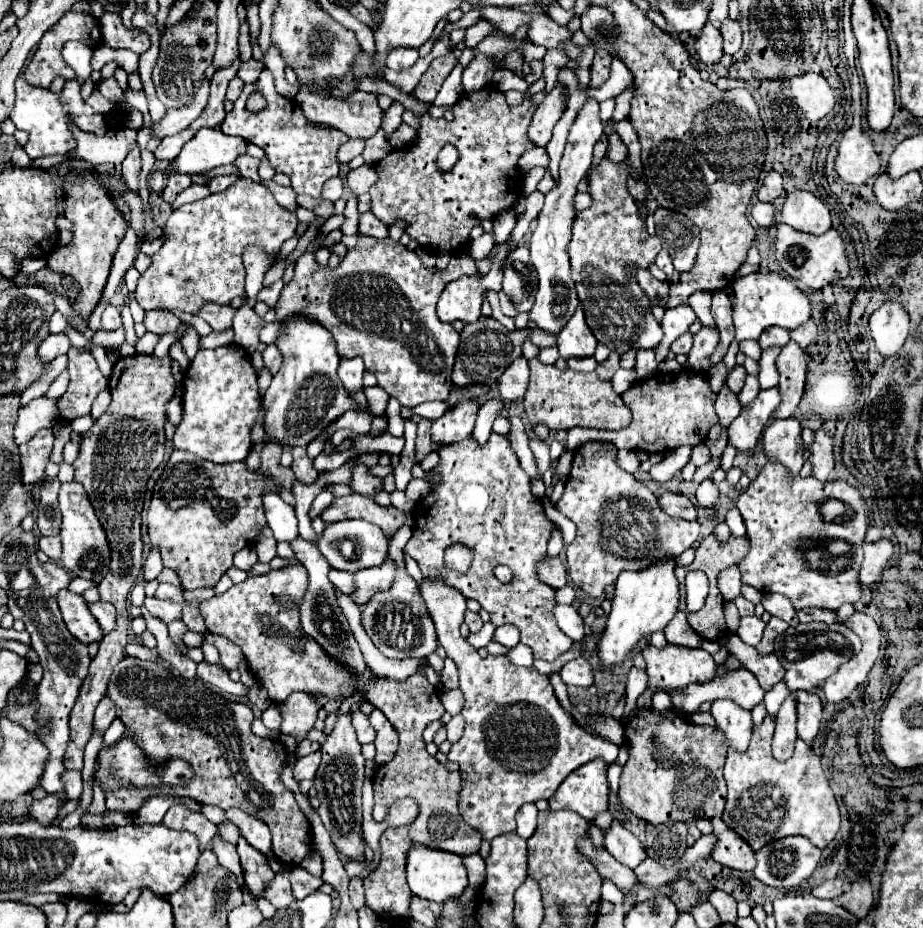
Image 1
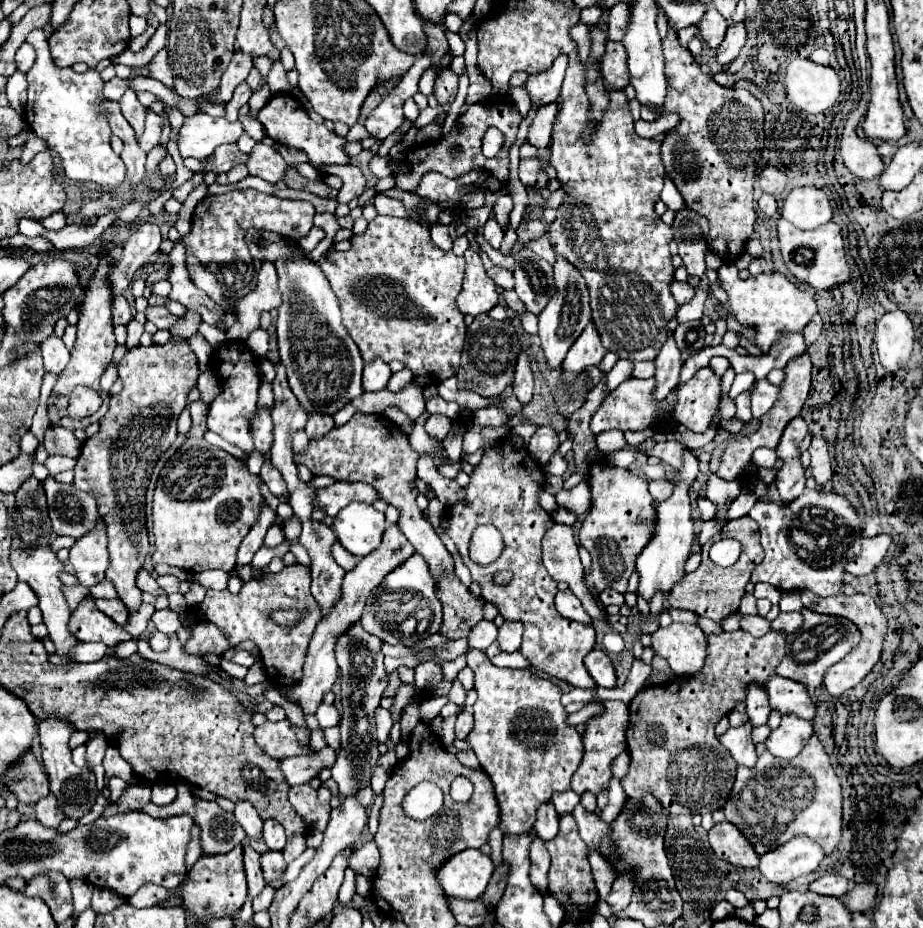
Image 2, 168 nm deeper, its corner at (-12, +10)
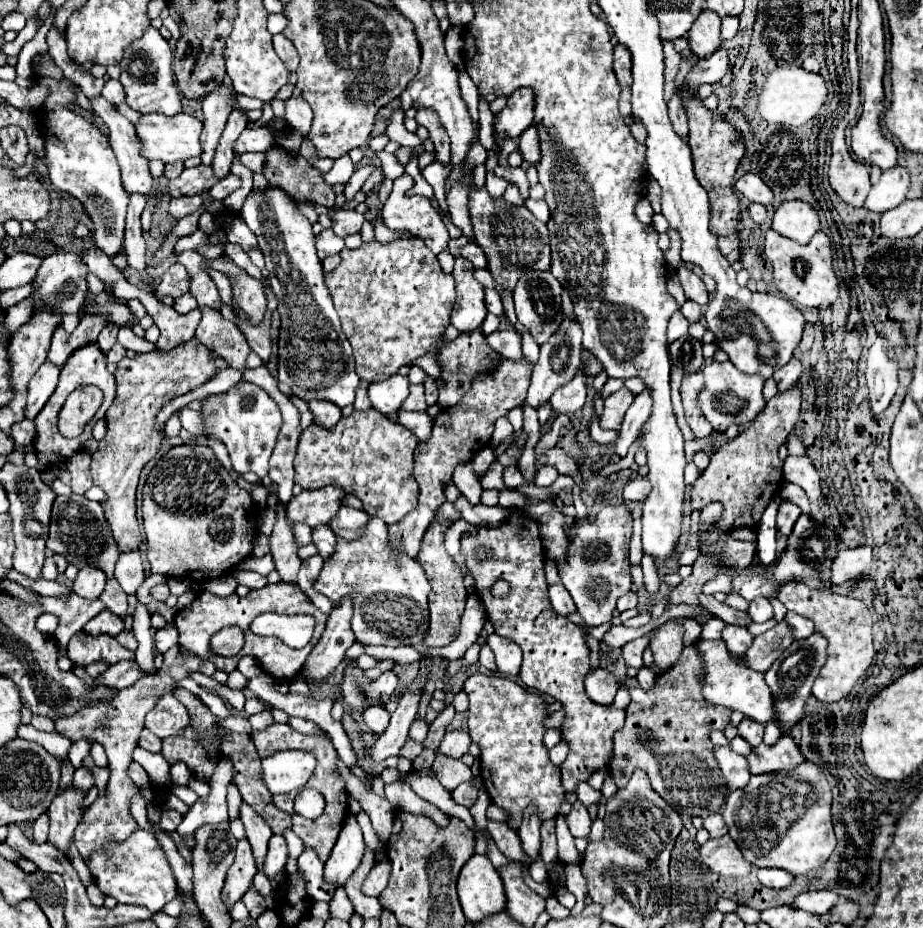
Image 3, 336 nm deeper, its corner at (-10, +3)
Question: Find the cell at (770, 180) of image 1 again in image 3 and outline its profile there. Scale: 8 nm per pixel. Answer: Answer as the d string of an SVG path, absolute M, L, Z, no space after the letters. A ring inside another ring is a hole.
M746 173L734 183L736 191L748 197L752 203L762 203L762 205L772 205L774 203L774 193L772 189L754 173Z

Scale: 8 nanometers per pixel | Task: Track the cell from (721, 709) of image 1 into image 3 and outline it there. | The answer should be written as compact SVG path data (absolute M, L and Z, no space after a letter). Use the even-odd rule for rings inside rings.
M728 745L726 747L714 747L714 757L718 759L718 765L728 781L728 789L734 791L738 787L744 787L748 783L750 769L746 769L746 757L734 753Z

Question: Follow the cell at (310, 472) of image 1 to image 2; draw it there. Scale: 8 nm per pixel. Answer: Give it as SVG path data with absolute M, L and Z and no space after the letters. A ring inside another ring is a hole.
M314 412L308 416L308 422L306 422L306 434L312 438L312 436L320 436L320 434L326 434L330 428L334 426L334 418L328 416L328 414L320 414L320 412Z

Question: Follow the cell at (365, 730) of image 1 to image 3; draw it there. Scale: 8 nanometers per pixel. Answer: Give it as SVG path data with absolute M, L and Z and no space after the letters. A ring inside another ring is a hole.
M374 705L374 707L366 709L362 717L364 717L364 723L368 725L368 729L370 729L374 735L384 733L384 729L386 729L386 725L388 725L388 721L390 721L390 715L388 715L386 709L380 707L380 705Z

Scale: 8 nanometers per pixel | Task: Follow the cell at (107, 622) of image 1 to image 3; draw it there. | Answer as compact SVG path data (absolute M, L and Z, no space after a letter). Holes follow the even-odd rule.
M108 609L98 613L98 617L90 619L88 625L84 625L84 631L90 633L90 635L102 635L102 633L106 633L106 635L116 637L118 633L122 633L122 629L124 629L122 619L118 615L114 615L114 613L110 613Z

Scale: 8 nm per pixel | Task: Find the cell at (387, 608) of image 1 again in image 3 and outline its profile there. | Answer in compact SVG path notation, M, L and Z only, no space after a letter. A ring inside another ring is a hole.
M378 517L370 519L364 537L356 541L338 539L336 553L324 561L314 589L324 593L332 605L338 605L348 593L354 595L352 631L362 645L418 645L428 633L430 583L424 569L416 559L390 557L387 525Z

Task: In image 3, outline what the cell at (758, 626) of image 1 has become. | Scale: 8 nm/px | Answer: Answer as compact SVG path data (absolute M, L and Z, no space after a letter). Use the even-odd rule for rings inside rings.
M734 625L724 627L722 639L724 639L728 651L736 657L744 655L748 651L748 647L752 645L752 641L754 641L754 637L750 635L750 631L746 627L734 627Z

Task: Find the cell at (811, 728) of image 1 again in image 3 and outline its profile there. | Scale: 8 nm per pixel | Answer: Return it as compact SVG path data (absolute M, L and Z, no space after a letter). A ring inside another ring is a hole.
M698 639L696 647L698 647L700 655L704 657L704 669L706 669L706 673L704 673L704 699L706 701L736 709L758 723L774 721L774 697L770 697L770 687L764 681L764 673L736 665L732 661L726 645L722 645L722 639L720 641Z

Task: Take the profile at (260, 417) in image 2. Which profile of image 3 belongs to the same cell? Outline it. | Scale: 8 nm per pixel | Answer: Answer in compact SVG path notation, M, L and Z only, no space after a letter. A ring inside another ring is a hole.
M244 383L238 387L232 387L228 393L222 395L212 395L206 397L202 415L208 417L206 425L208 425L208 435L218 437L224 443L232 443L232 431L234 431L234 443L238 445L226 445L230 459L232 459L232 467L236 469L236 473L256 473L260 479L264 479L268 475L268 459L272 455L280 425L282 425L282 415L278 405L268 397L268 393L252 383Z

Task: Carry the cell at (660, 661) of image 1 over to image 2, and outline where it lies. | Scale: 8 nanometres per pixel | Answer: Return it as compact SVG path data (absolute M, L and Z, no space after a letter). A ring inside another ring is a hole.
M676 624L658 628L652 634L652 648L668 660L672 672L694 674L704 666L704 632L698 624Z

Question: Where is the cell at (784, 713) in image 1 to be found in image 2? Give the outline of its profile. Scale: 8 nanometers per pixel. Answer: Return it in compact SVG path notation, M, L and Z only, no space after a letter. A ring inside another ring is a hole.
M788 716L788 718L782 718L780 726L770 732L764 744L770 754L782 760L792 760L794 756L800 754L800 750L806 746L810 736L812 736L810 722Z

